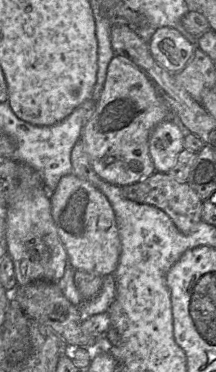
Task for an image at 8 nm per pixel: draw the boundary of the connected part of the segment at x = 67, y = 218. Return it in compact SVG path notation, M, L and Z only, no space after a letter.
M73 173L63 176L50 194L51 214L58 235L75 270L101 276L113 273L119 262L121 242L114 210L107 197L90 182Z

